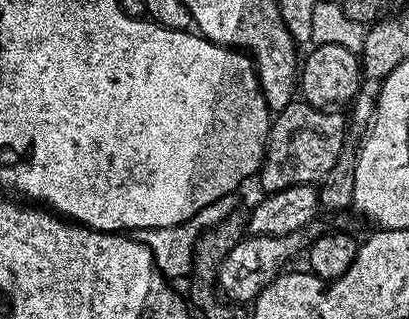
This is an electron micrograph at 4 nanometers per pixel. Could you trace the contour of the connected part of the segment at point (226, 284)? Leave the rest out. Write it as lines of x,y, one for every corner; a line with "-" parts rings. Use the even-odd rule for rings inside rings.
310,223
305,226
303,232
288,233
287,235
246,235
240,243
231,247
231,255
223,259
223,263
217,269
217,285
220,292
233,303
252,303
275,280
277,274
286,268
285,265
297,252
306,248
307,242
314,241
321,236
322,226

